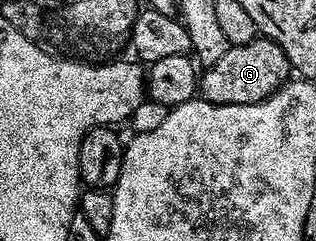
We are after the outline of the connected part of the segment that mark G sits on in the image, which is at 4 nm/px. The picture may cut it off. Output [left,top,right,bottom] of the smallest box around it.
[198,37,291,105]

